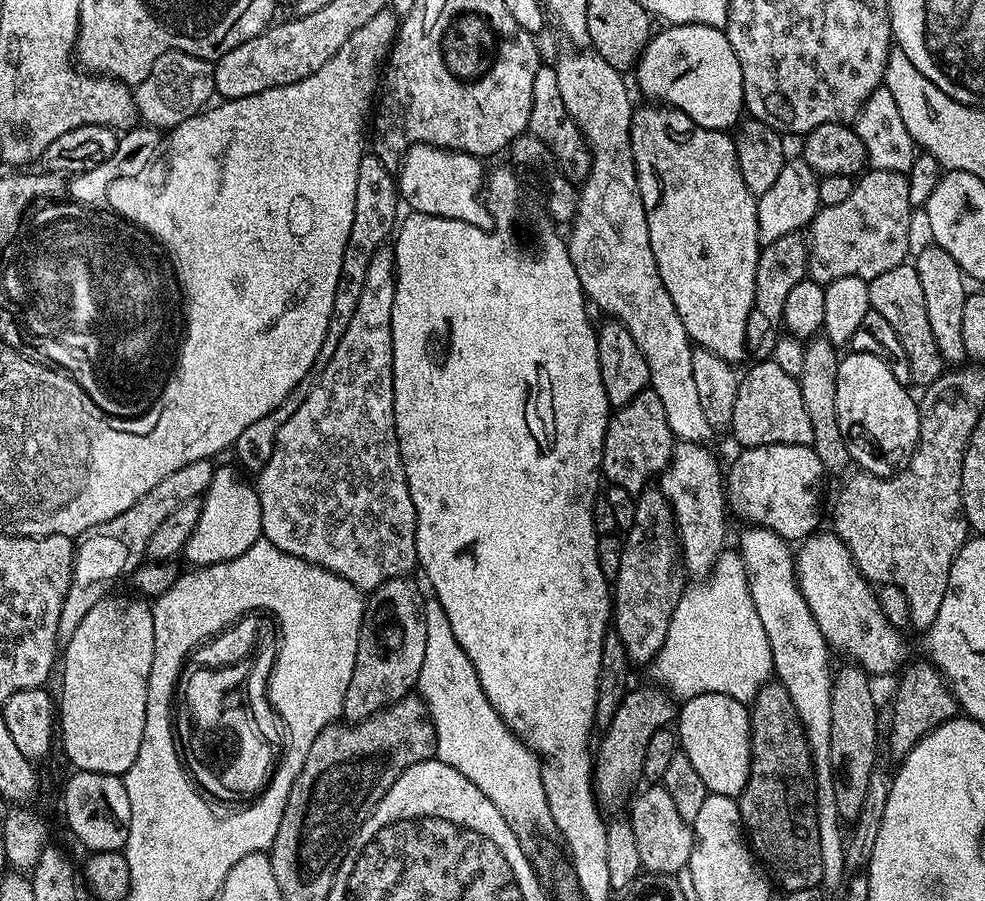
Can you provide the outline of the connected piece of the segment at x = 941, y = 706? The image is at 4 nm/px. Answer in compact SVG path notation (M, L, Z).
M924 658L910 664L903 669L904 677L896 688L896 702L892 706L892 721L886 724L886 748L896 758L907 756L908 751L926 734L933 732L939 724L953 719L958 712L956 695L931 659Z

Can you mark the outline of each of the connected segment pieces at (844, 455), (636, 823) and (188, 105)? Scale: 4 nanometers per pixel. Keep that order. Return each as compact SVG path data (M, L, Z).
M817 334L804 345L806 358L802 365L800 375L800 389L802 402L806 405L806 414L810 417L810 427L814 430L811 447L818 454L825 473L840 472L847 464L850 457L846 450L846 442L842 438L842 430L838 430L838 409L836 383L838 382L838 366L841 357L836 356L837 345L830 343L822 334Z
M648 786L648 789L642 792L630 804L630 809L632 808L630 823L634 830L634 839L638 841L638 858L641 869L645 873L683 873L688 867L688 859L694 843L691 823L684 820L682 814L678 814L678 806L674 806L674 798L670 798L670 794L664 787Z
M167 51L166 54L156 56L150 74L133 93L137 115L145 125L157 130L171 130L186 118L196 116L215 95L214 68L211 61L182 51Z

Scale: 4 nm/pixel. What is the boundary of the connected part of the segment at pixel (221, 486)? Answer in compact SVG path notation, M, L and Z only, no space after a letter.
M217 467L214 478L210 478L210 486L205 490L198 524L186 542L182 553L183 559L189 560L189 565L204 568L207 564L226 562L228 558L236 558L254 546L254 542L261 539L260 531L260 503L253 485L243 480L241 469Z

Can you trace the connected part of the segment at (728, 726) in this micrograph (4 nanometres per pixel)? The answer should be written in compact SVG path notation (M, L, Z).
M698 694L694 698L683 701L678 708L678 744L690 758L690 764L702 782L706 782L709 793L714 796L739 797L748 781L748 767L752 761L752 732L748 728L750 715L749 705L738 702L726 694Z

